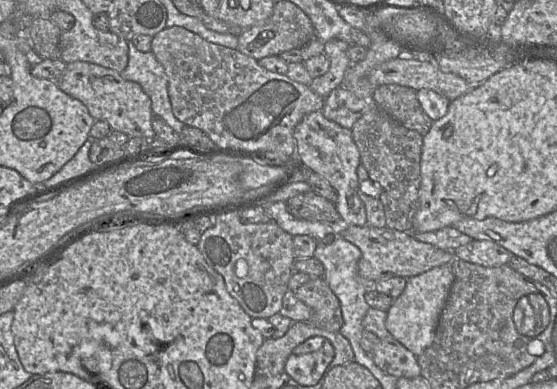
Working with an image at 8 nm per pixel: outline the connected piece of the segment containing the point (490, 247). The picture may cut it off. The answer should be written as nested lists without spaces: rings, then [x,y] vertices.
[[[476,240],[458,247],[455,258],[485,267],[496,267],[508,264],[514,254],[493,241]]]

